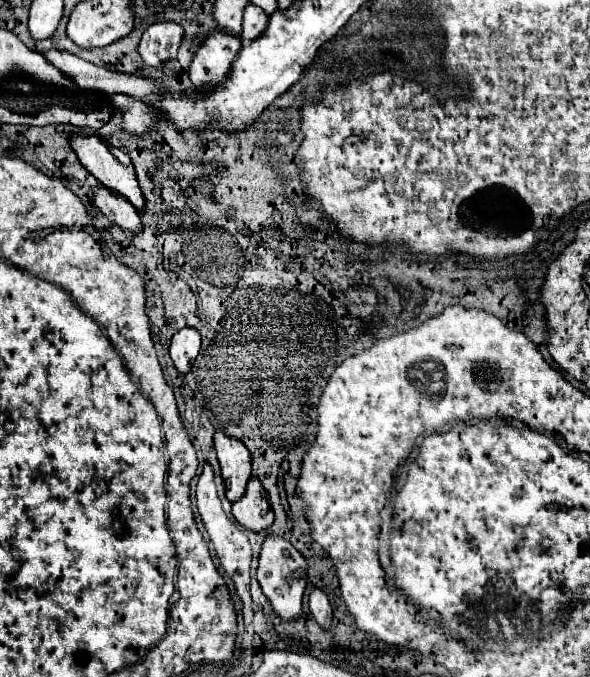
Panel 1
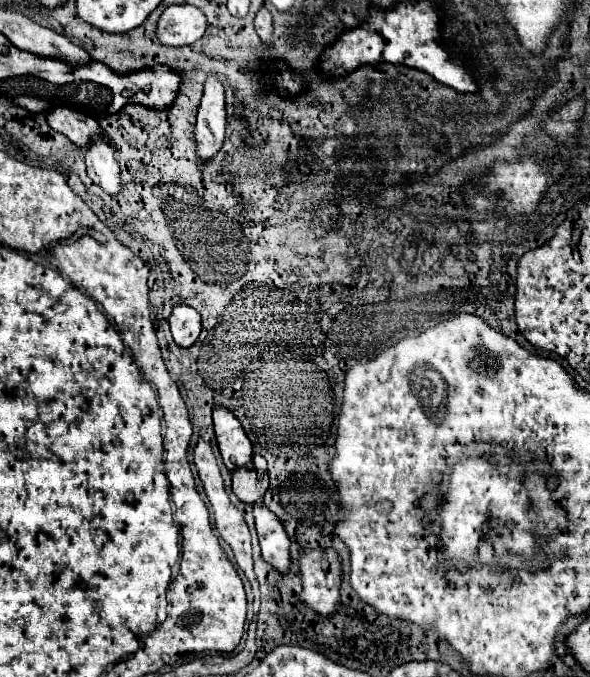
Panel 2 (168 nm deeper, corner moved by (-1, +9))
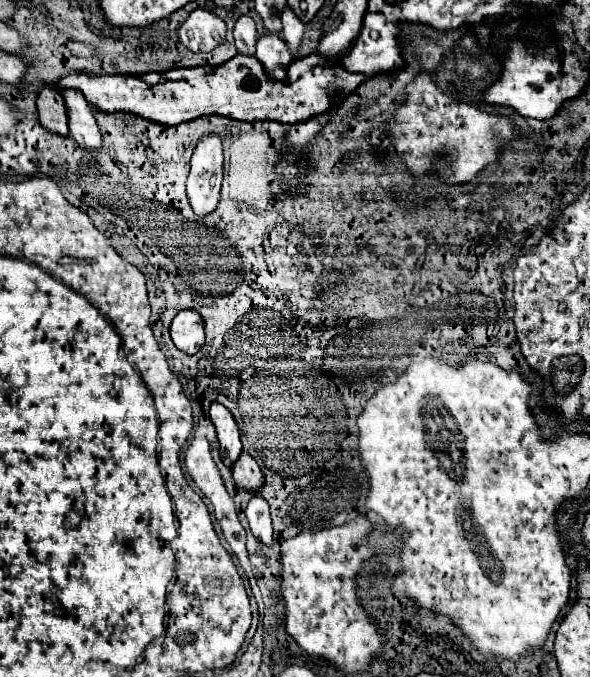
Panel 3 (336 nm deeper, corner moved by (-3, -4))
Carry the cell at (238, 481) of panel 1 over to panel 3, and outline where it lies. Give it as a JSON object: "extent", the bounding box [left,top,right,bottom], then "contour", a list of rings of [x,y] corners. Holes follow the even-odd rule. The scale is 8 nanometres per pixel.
{"extent":[209,402,243,468],"contour":[[[217,402],[211,404],[209,418],[211,418],[211,422],[217,430],[217,438],[219,438],[219,444],[221,444],[221,448],[219,448],[221,460],[227,468],[233,468],[233,464],[239,460],[239,456],[243,452],[237,424],[235,424],[231,412],[225,406],[217,404]]]}

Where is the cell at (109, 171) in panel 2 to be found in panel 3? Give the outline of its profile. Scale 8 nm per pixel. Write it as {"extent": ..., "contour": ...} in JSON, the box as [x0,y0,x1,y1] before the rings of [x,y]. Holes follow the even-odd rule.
{"extent":[61,90,103,152],"contour":[[[61,90],[61,94],[63,94],[65,106],[67,106],[71,138],[79,144],[81,150],[87,148],[89,152],[101,152],[103,138],[101,138],[99,126],[95,122],[93,110],[89,108],[89,104],[85,104],[85,98],[81,96],[81,92]]]}

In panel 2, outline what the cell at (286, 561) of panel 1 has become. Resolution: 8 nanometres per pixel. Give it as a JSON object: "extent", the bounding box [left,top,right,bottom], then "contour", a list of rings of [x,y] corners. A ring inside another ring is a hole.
{"extent":[251,501,291,573],"contour":[[[263,501],[253,503],[251,507],[253,507],[255,529],[257,529],[263,559],[271,567],[275,567],[279,573],[285,573],[289,569],[289,563],[291,563],[289,561],[291,541],[283,529],[283,525],[279,523],[279,519],[275,519],[275,513],[267,511]]]}

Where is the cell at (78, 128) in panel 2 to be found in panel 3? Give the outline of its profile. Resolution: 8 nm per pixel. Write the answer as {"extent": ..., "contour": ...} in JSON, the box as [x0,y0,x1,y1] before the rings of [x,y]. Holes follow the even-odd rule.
{"extent":[37,86,69,138],"contour":[[[43,86],[37,98],[37,110],[39,110],[39,120],[43,128],[67,138],[69,136],[67,108],[63,102],[65,100],[61,92],[57,92],[53,86]]]}

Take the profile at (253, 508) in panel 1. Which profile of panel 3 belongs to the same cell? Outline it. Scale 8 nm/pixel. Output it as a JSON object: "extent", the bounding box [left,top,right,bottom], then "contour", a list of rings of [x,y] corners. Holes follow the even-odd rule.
{"extent":[233,454,263,494],"contour":[[[241,454],[241,458],[237,460],[237,466],[233,466],[233,478],[235,484],[251,494],[259,494],[261,486],[263,486],[263,472],[259,468],[259,464],[249,456],[249,454]]]}

